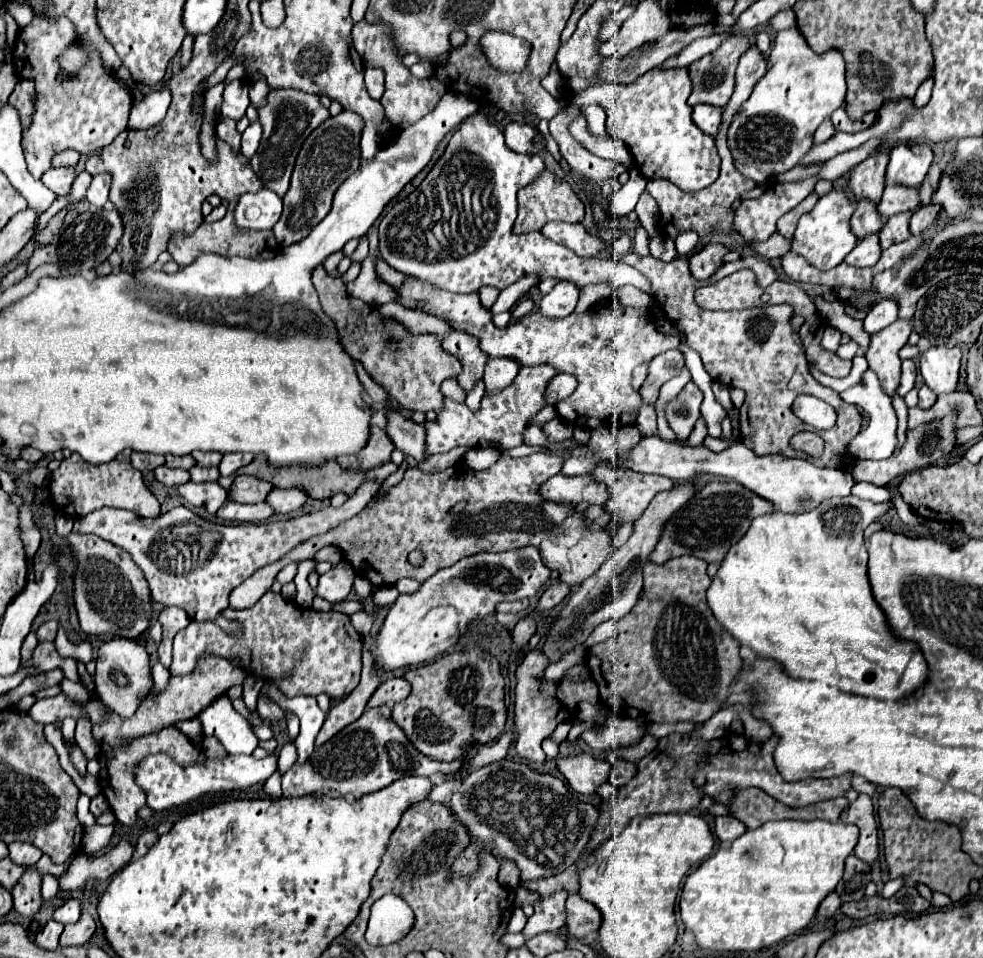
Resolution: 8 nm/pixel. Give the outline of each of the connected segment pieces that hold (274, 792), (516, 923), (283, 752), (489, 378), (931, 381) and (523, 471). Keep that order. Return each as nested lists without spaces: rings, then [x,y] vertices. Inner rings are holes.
[[[272,773],[272,777],[266,781],[264,785],[264,791],[270,795],[270,797],[280,797],[282,791],[280,791],[280,779],[282,779],[282,773]]]
[[[518,907],[518,909],[514,909],[512,919],[510,919],[510,923],[508,923],[508,933],[520,933],[520,931],[524,929],[524,925],[526,925],[526,915],[524,915],[524,911]]]
[[[288,743],[278,753],[278,769],[282,773],[286,773],[294,763],[296,763],[296,745],[294,743]]]
[[[488,359],[484,367],[486,389],[504,389],[504,385],[508,385],[518,371],[520,367],[516,361],[512,363],[510,359]]]
[[[938,345],[938,347],[930,347],[930,349],[920,353],[918,369],[922,373],[924,383],[936,395],[956,391],[958,371],[960,371],[960,357],[962,357],[962,351],[956,345],[954,347]]]
[[[538,451],[528,457],[512,459],[500,455],[500,459],[482,471],[472,471],[464,461],[436,473],[426,473],[418,467],[410,467],[404,473],[404,479],[390,487],[376,503],[368,505],[364,513],[342,521],[338,529],[330,533],[310,537],[300,543],[288,557],[258,569],[248,581],[240,583],[230,595],[230,607],[248,609],[252,607],[274,583],[276,573],[292,563],[302,559],[312,559],[314,553],[326,545],[336,545],[344,559],[350,557],[350,563],[370,567],[380,577],[366,575],[372,585],[394,585],[402,577],[412,577],[416,581],[426,581],[436,571],[454,565],[456,561],[476,555],[480,551],[506,551],[522,545],[534,545],[540,549],[544,565],[560,575],[560,581],[568,585],[580,585],[586,577],[598,571],[600,565],[614,551],[614,537],[608,529],[592,529],[584,523],[582,513],[574,511],[572,503],[554,503],[542,499],[538,489],[548,477],[554,477],[562,471],[564,459],[558,453]],[[464,501],[464,511],[450,513],[452,507]],[[420,549],[426,557],[420,569],[412,569],[406,561],[408,553]]]

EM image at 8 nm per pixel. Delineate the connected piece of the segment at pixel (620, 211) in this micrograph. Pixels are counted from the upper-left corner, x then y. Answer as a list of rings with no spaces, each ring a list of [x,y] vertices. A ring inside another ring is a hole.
[[[632,167],[630,169],[630,179],[626,185],[622,185],[622,189],[618,189],[612,199],[610,199],[610,215],[612,219],[618,223],[622,217],[626,217],[630,211],[634,211],[636,207],[636,201],[640,197],[640,193],[644,191],[646,187],[646,177],[636,169]]]

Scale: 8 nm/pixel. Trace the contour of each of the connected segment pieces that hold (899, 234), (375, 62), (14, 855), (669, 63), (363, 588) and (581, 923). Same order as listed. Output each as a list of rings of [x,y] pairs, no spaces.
[[[898,213],[898,215],[892,215],[892,219],[888,219],[882,227],[882,231],[878,233],[880,237],[880,247],[882,249],[888,249],[890,245],[894,243],[902,243],[904,239],[910,237],[910,229],[908,229],[908,221],[910,221],[912,213]]]
[[[360,21],[352,29],[354,47],[362,59],[366,68],[381,68],[385,72],[385,91],[382,95],[382,107],[386,107],[386,117],[396,123],[396,127],[408,127],[416,123],[420,117],[430,113],[440,97],[446,93],[444,85],[436,81],[436,77],[430,79],[418,79],[410,73],[410,69],[402,63],[404,53],[396,49],[396,43],[392,41],[392,29],[388,25],[370,25],[366,21]]]
[[[14,841],[10,847],[10,859],[16,863],[16,865],[36,865],[36,861],[42,857],[40,849],[32,847],[32,843],[20,843],[20,841]]]
[[[714,33],[714,35],[710,35],[710,37],[700,37],[700,39],[692,41],[690,45],[686,45],[678,55],[668,57],[668,59],[660,65],[660,69],[670,69],[670,67],[674,67],[674,69],[676,69],[676,67],[688,67],[690,63],[694,63],[696,59],[704,57],[706,53],[716,51],[718,45],[720,45],[726,37],[730,37],[730,33]]]
[[[358,575],[356,581],[354,581],[354,591],[356,591],[356,597],[360,601],[364,601],[364,599],[368,599],[372,595],[372,585],[370,585],[368,579],[364,579],[364,577]]]
[[[570,893],[566,899],[566,931],[568,935],[582,939],[588,933],[598,931],[600,927],[600,911],[578,897],[578,893]]]

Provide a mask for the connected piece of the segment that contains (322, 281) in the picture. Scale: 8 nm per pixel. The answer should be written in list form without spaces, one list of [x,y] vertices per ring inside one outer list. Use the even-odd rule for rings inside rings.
[[[318,267],[314,269],[312,273],[312,283],[320,295],[320,305],[322,305],[322,311],[334,321],[336,329],[338,329],[338,337],[340,337],[340,343],[342,347],[356,359],[360,361],[366,371],[372,375],[372,379],[378,383],[378,385],[384,385],[390,393],[390,397],[394,401],[400,403],[400,407],[408,409],[408,411],[438,411],[444,403],[444,395],[440,393],[440,383],[448,377],[454,377],[460,373],[462,365],[456,357],[444,353],[444,349],[440,347],[440,339],[436,335],[410,335],[402,325],[394,323],[394,321],[382,321],[380,315],[378,315],[378,307],[372,309],[372,305],[360,301],[360,299],[354,299],[346,293],[346,287],[342,283],[340,277],[332,277],[324,271],[324,267]]]

